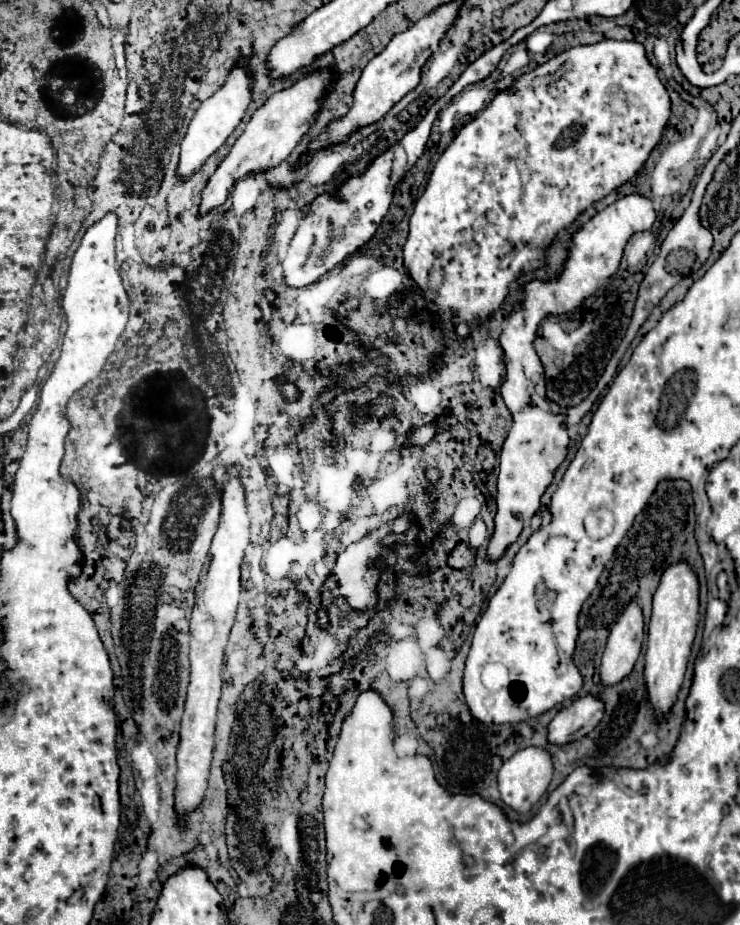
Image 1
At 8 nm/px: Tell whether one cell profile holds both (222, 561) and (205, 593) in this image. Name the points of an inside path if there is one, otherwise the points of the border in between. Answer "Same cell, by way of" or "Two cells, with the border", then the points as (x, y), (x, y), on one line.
Same cell, by way of (215, 579)

